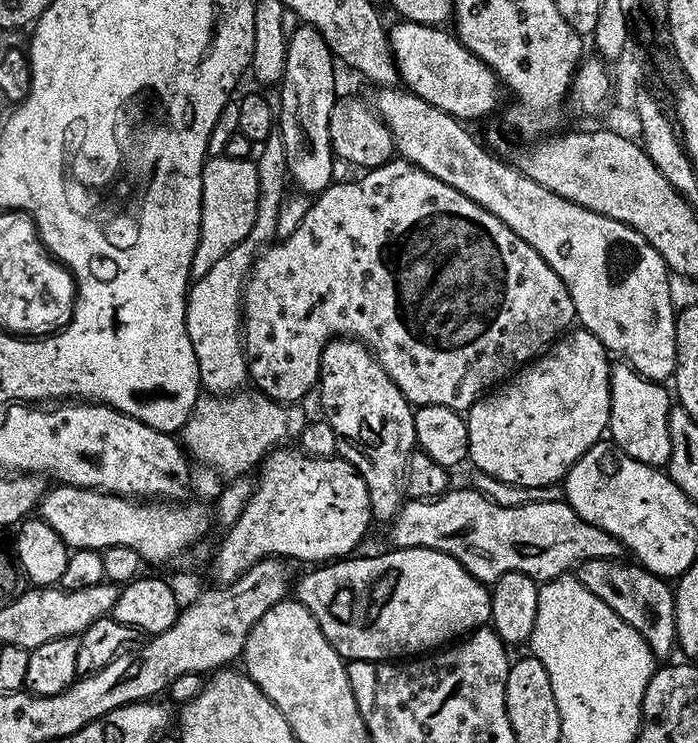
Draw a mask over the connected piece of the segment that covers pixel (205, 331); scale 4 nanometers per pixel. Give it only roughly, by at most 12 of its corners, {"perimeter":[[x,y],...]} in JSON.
{"perimeter":[[287,122],[257,163],[258,222],[188,294],[201,385],[231,395],[249,379],[242,293],[277,239],[290,166]]}

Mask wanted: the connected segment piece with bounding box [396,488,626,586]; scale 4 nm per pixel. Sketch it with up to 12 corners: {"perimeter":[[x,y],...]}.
{"perimeter":[[475,488],[409,501],[408,548],[481,584],[551,582],[626,550],[566,502],[501,507]]}

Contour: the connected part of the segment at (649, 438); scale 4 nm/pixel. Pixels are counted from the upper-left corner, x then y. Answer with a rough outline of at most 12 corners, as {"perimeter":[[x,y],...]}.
{"perimeter":[[631,367],[610,372],[611,443],[663,469],[674,400]]}

